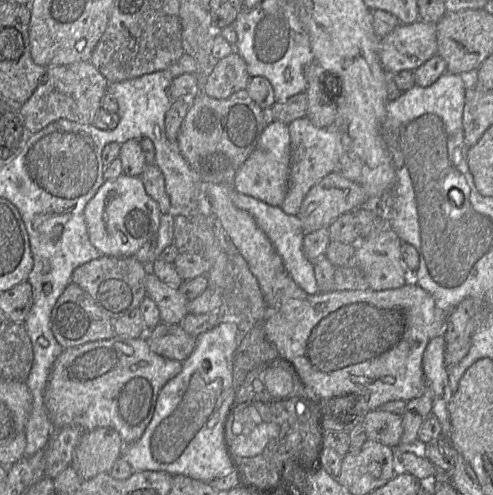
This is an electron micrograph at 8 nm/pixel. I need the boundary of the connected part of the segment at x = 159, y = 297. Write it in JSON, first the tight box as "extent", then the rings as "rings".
{"extent":[146,273,189,325],"rings":[[[154,273],[147,274],[146,290],[159,309],[161,322],[176,325],[188,315],[189,301],[178,288],[162,282]]]}

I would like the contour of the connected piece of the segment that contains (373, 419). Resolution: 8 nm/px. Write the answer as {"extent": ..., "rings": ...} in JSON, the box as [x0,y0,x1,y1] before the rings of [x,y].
{"extent":[362,409,402,448],"rings":[[[381,409],[368,411],[362,417],[368,439],[397,448],[402,436],[402,416]]]}

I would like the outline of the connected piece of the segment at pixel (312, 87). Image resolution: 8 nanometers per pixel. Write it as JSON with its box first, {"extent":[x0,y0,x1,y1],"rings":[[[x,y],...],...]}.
{"extent":[304,60,339,128],"rings":[[[315,60],[305,68],[304,74],[308,99],[306,117],[319,128],[333,125],[337,113],[335,100],[339,90],[334,79],[338,76],[325,70]]]}

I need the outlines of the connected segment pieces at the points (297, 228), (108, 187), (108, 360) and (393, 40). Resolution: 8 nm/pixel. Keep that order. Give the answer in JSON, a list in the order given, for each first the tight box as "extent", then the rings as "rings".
[{"extent":[232,191,320,294],"rings":[[[234,191],[232,201],[237,208],[248,212],[255,219],[257,225],[267,235],[281,256],[285,269],[293,281],[308,294],[319,293],[320,290],[315,277],[314,264],[303,253],[305,232],[297,215],[287,214],[280,206],[271,206],[257,198],[241,194],[237,191]]]},{"extent":[84,173,162,257],"rings":[[[123,173],[116,179],[104,182],[87,203],[84,214],[90,242],[103,256],[111,257],[134,256],[149,239],[157,234],[162,216],[157,202],[145,191],[141,178]]]},{"extent":[44,335,182,446],"rings":[[[115,335],[110,339],[64,349],[54,362],[44,392],[44,404],[54,429],[67,426],[79,427],[84,431],[112,428],[120,434],[124,445],[128,446],[139,440],[149,425],[163,386],[181,371],[182,362],[153,352],[144,336],[129,338]]]},{"extent":[380,19,436,75],"rings":[[[418,19],[411,24],[400,24],[380,40],[380,62],[384,70],[390,75],[394,75],[402,70],[414,71],[436,54],[436,23]]]}]

